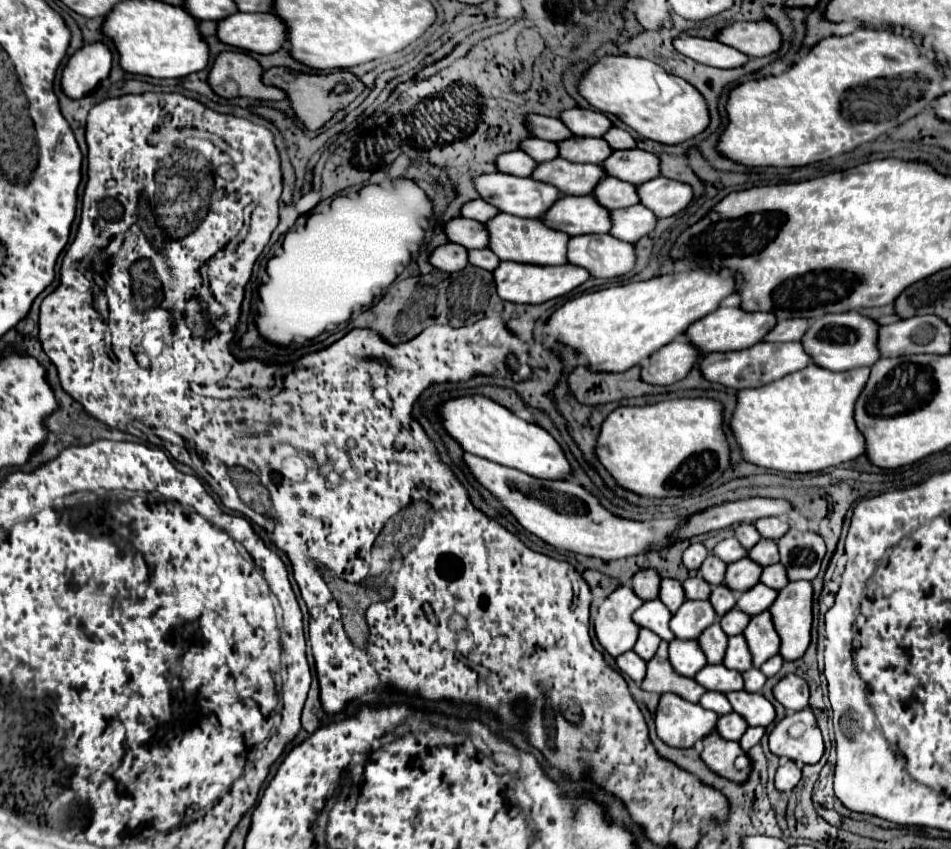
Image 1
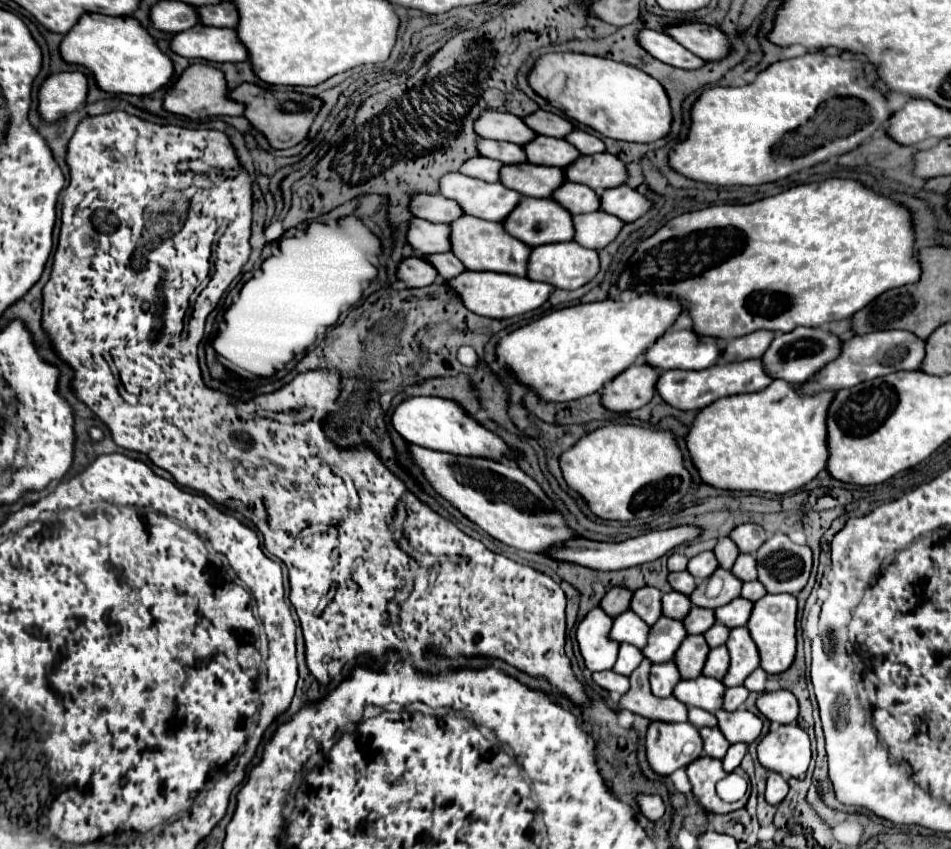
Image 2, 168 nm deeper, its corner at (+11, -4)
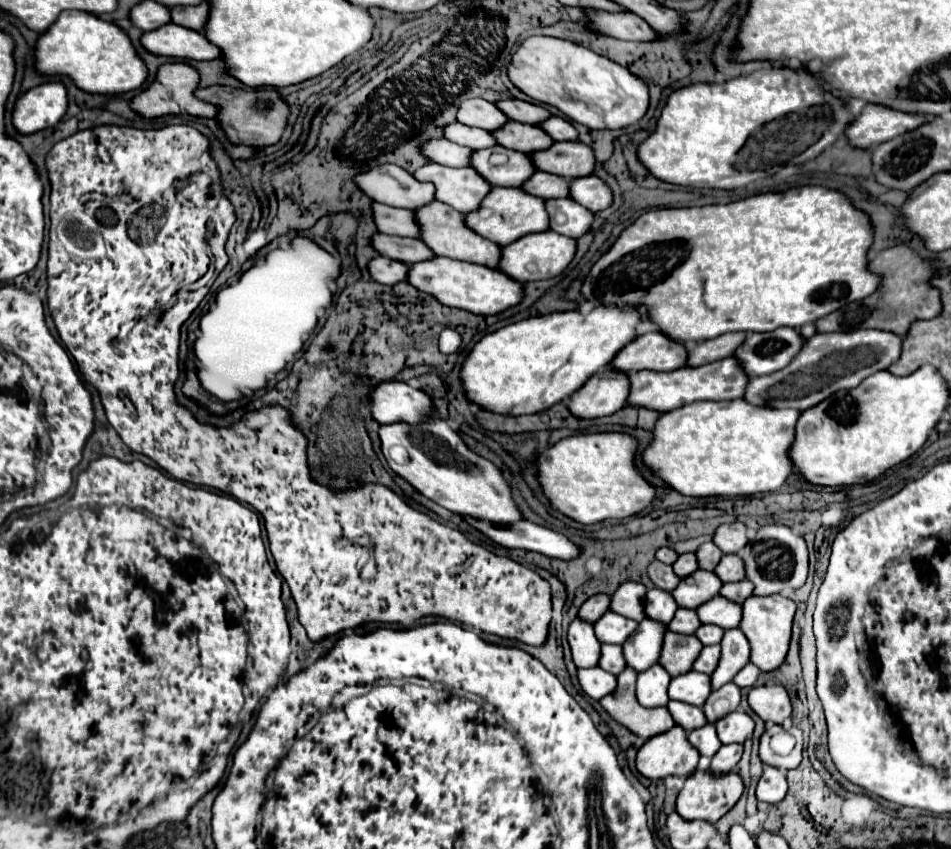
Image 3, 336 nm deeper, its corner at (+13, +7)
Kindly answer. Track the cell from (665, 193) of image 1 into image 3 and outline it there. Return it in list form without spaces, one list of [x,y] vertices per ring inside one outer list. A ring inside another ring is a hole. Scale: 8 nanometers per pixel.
[[[589,175],[573,181],[571,199],[591,211],[603,211],[613,205],[613,191],[603,179],[599,179],[597,175]]]

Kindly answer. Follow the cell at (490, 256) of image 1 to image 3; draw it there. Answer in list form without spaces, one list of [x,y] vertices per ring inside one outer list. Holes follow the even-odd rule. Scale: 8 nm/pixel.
[[[377,233],[373,237],[373,247],[377,249],[379,255],[385,255],[389,259],[397,259],[403,263],[419,263],[419,261],[429,261],[435,257],[435,253],[425,247],[421,239],[405,239],[405,237],[391,237]]]

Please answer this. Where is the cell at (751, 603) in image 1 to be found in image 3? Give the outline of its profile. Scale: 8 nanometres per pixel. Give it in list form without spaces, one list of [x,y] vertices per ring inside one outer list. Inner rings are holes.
[[[715,595],[709,603],[697,609],[697,615],[701,623],[715,623],[723,629],[733,629],[741,623],[741,603],[731,601],[723,595]]]

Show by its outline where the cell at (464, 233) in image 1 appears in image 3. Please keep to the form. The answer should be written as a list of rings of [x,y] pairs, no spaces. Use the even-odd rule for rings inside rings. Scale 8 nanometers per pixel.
[[[373,203],[373,217],[379,227],[379,233],[399,235],[399,237],[421,237],[421,225],[409,209],[395,209],[383,203]]]

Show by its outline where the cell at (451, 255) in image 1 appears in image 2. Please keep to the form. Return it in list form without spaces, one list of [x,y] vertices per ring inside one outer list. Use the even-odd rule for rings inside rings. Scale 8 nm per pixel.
[[[415,256],[401,260],[395,276],[399,282],[405,282],[407,288],[423,288],[423,286],[429,286],[437,280],[435,268],[429,262],[415,258]]]

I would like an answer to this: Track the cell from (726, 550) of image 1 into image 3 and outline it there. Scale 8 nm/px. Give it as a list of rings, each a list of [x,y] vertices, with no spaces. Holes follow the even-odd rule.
[[[683,553],[683,555],[673,563],[673,569],[675,569],[675,571],[677,571],[677,575],[681,575],[681,577],[691,575],[693,571],[697,571],[697,569],[699,569],[697,555],[695,555],[695,553]]]

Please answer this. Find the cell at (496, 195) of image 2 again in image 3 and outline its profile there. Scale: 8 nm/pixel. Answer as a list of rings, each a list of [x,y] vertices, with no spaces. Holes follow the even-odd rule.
[[[427,163],[415,171],[415,179],[431,181],[437,187],[437,201],[449,203],[461,213],[471,213],[481,207],[481,201],[489,195],[491,185],[473,167],[445,167],[439,163]]]

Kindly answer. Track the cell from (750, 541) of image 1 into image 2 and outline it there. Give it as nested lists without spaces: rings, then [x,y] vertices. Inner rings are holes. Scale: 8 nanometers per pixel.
[[[725,536],[725,538],[721,538],[721,540],[717,542],[717,546],[713,548],[713,554],[715,554],[717,562],[719,562],[719,568],[731,570],[735,558],[739,556],[739,550],[735,548],[735,542]]]

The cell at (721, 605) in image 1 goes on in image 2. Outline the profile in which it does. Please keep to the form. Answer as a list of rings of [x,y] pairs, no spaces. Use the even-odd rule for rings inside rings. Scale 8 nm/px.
[[[693,606],[683,620],[683,626],[687,626],[687,634],[703,634],[707,628],[715,624],[715,612]]]

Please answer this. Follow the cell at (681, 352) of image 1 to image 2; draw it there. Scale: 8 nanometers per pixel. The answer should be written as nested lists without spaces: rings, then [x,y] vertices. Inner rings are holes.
[[[635,362],[603,386],[601,402],[609,412],[631,412],[645,406],[655,394],[657,370]]]

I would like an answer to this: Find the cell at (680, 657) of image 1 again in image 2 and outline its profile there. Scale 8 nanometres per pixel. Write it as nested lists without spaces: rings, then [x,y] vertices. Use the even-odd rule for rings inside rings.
[[[665,662],[665,664],[651,666],[651,678],[649,680],[651,680],[651,692],[657,698],[667,698],[667,696],[671,696],[673,688],[681,680],[681,676],[679,676],[675,662]]]

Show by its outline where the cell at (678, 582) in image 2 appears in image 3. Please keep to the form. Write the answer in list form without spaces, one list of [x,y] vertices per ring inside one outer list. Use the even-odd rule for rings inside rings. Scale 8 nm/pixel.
[[[653,561],[649,565],[649,577],[653,579],[655,587],[661,587],[665,591],[673,591],[679,585],[679,581],[681,581],[681,577],[673,571],[673,567],[665,565],[661,561]]]

